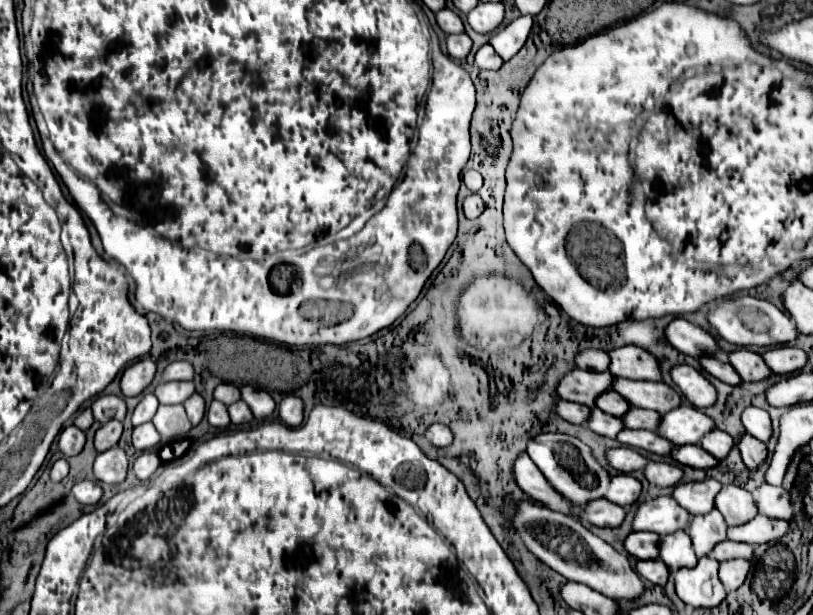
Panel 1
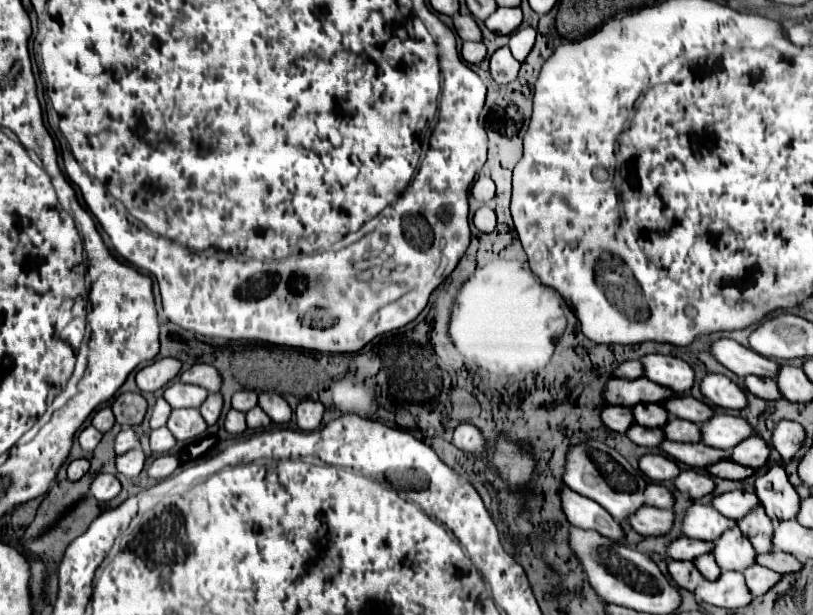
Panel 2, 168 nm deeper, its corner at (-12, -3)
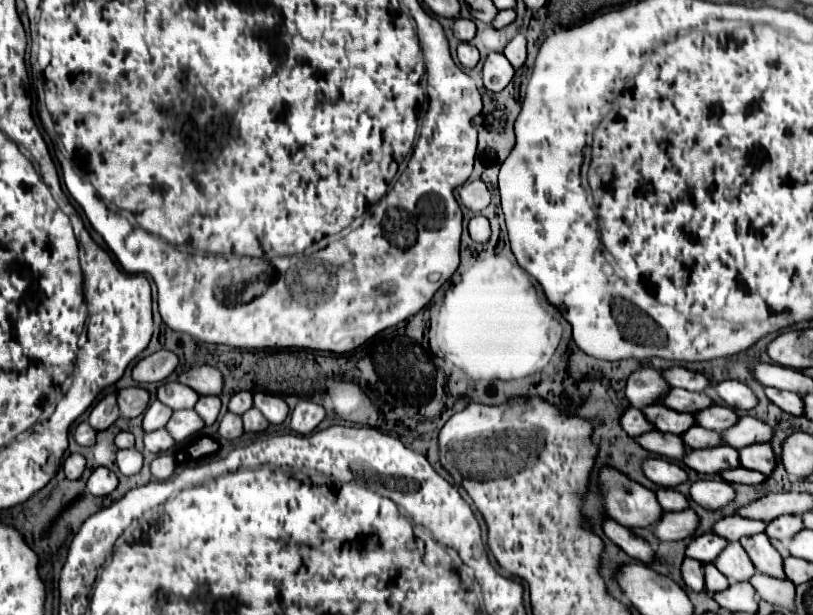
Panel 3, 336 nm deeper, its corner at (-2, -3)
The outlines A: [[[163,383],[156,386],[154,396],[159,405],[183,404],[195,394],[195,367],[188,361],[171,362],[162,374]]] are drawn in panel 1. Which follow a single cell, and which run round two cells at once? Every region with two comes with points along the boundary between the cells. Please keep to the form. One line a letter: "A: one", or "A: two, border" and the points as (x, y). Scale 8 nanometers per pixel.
A: two, border (192, 381), (171, 380), (163, 382)

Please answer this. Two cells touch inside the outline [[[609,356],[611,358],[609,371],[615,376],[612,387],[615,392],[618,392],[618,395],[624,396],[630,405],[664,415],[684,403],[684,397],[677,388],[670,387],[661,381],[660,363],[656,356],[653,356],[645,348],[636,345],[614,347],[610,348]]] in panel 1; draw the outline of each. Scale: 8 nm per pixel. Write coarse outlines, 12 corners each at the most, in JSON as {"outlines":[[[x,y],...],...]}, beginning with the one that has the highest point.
{"outlines":[[[636,345],[610,348],[615,377],[662,380],[659,361]],[[615,377],[630,405],[661,415],[685,401],[662,381]]]}

